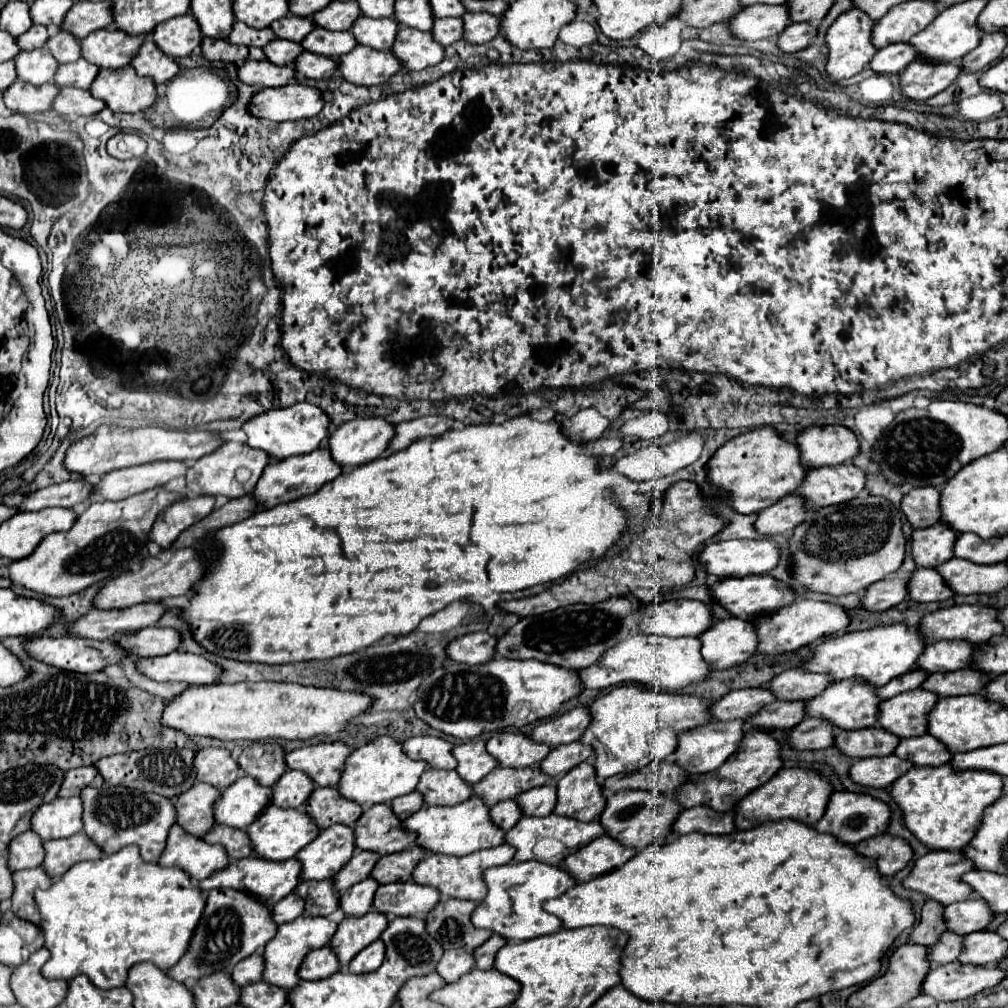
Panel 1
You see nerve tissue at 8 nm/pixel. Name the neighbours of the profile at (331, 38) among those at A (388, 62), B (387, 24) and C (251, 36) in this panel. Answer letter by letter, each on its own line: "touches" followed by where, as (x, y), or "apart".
A: touches (346, 53)
B: touches (353, 37)
C: apart

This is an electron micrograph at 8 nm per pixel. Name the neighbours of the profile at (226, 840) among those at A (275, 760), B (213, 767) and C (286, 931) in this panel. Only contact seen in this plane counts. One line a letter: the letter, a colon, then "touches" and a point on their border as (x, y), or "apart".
A: apart
B: apart
C: apart

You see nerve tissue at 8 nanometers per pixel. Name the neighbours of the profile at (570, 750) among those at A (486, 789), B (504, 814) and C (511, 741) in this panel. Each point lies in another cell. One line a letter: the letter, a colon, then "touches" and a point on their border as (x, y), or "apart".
A: touches (543, 772)
B: apart
C: touches (544, 757)

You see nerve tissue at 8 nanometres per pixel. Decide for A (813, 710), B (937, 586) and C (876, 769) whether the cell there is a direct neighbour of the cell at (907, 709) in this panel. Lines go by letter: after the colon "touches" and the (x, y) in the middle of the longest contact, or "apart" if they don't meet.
A: touches (877, 712)
B: apart
C: apart

